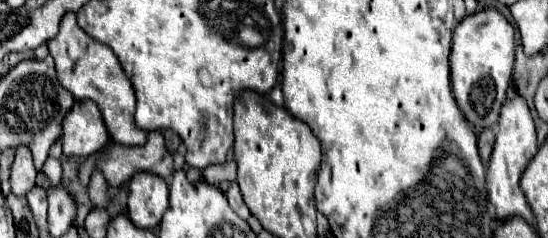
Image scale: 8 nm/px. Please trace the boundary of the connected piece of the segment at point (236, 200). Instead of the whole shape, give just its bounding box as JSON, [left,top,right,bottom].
[227,183,251,221]

